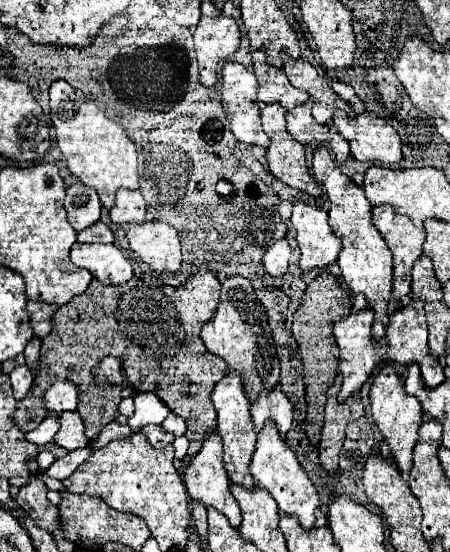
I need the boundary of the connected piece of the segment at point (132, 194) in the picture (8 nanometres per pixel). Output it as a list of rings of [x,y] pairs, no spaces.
[[[117,190],[115,206],[109,210],[115,224],[145,222],[145,200],[139,190]]]

